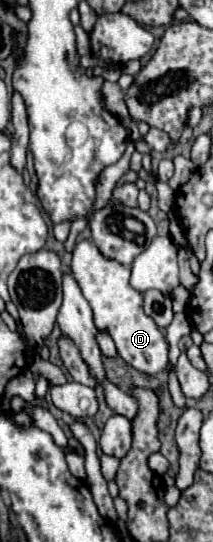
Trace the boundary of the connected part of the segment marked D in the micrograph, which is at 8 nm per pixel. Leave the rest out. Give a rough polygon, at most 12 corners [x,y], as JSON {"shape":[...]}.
{"shape":[[89,240],[71,268],[97,330],[143,374],[167,370],[169,344],[143,312],[129,268]]}

